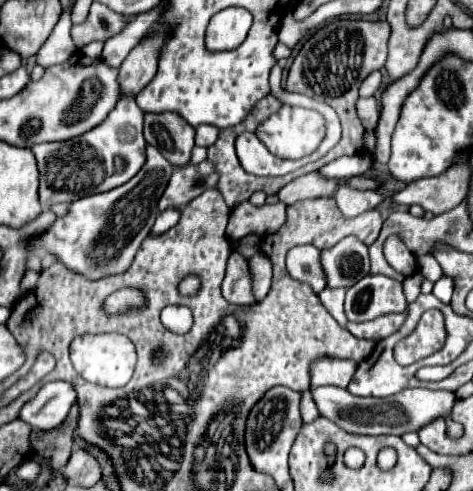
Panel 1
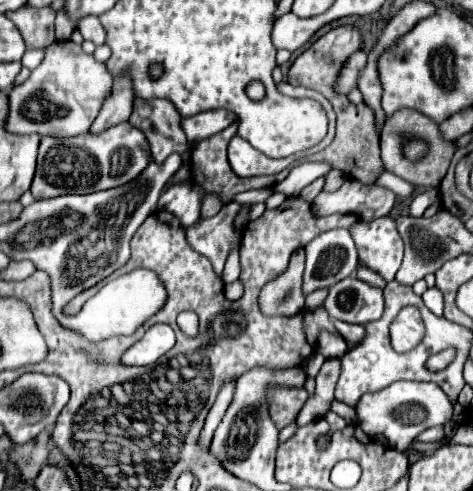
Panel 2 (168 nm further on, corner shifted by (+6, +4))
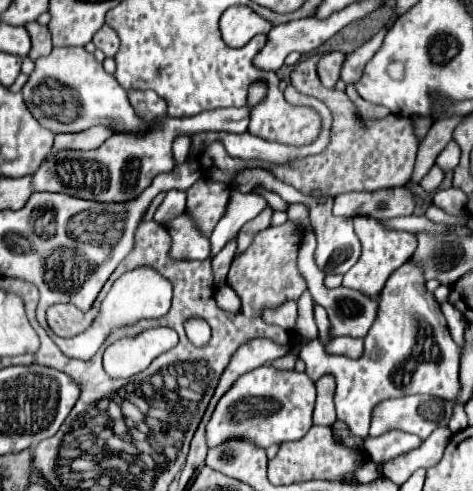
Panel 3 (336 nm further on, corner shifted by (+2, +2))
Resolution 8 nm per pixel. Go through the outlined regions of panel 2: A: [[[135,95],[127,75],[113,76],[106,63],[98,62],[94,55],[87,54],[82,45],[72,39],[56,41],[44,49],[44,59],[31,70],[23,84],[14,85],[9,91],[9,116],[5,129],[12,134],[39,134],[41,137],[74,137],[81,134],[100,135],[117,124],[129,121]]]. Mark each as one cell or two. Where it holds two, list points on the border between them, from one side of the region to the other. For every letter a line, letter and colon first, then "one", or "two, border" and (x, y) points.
A: two, border (114, 79), (111, 93), (101, 105), (97, 115), (89, 125), (87, 133)

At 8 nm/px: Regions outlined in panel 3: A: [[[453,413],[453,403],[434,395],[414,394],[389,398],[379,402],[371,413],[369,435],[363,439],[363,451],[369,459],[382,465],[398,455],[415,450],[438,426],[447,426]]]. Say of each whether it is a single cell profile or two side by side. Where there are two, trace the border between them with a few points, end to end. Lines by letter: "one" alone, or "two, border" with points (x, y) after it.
A: two, border (368, 435), (374, 436), (392, 430), (400, 430), (413, 433), (422, 439)

